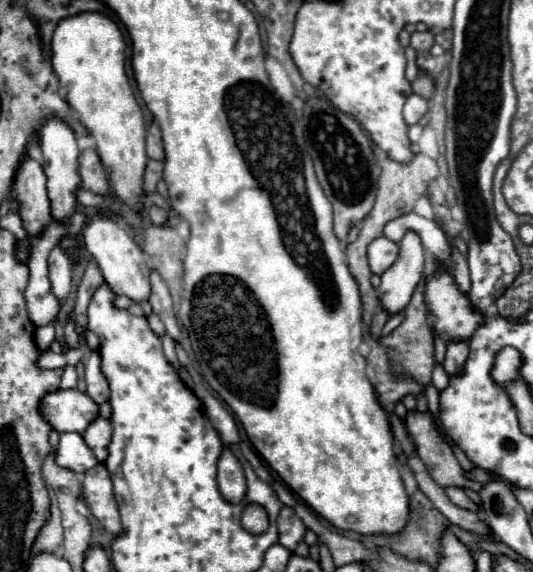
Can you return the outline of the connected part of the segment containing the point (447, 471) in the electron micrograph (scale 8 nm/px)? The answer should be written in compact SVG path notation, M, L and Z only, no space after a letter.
M407 417L407 429L413 435L413 441L417 445L417 453L421 461L425 463L431 479L441 487L469 487L471 481L467 481L465 471L457 463L453 451L449 445L441 439L435 425L431 423L431 417Z

